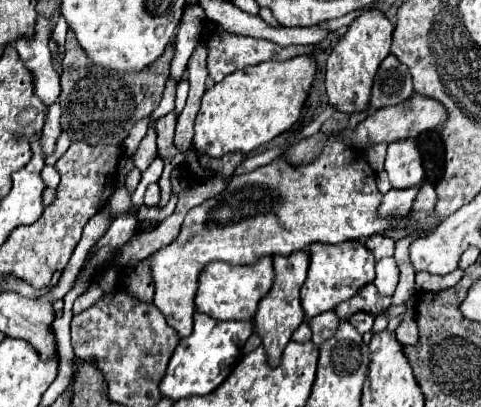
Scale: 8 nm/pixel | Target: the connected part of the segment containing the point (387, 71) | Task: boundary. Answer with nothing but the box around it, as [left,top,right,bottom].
[371,54,413,108]

